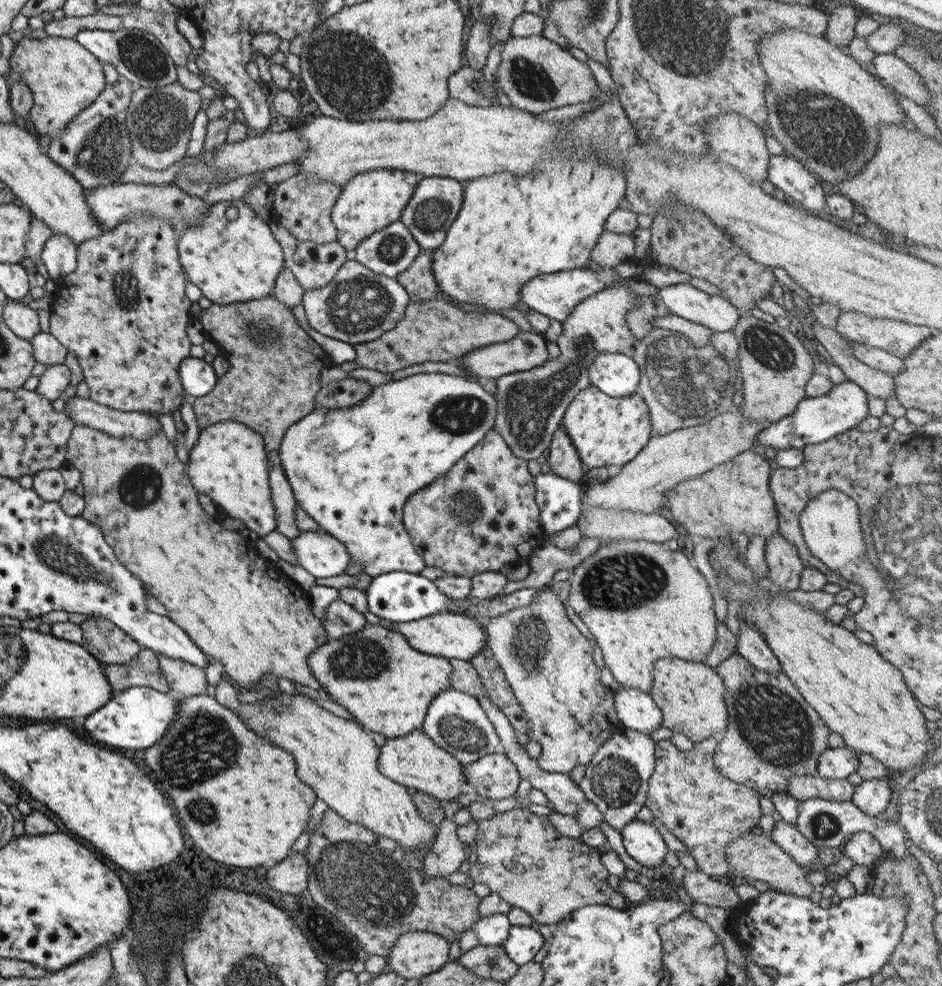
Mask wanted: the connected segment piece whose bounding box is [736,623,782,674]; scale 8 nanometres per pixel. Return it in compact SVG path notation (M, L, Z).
M747 623L739 624L739 639L736 644L736 654L741 655L757 670L763 672L782 672L778 660L773 656L772 650L767 646L761 633Z

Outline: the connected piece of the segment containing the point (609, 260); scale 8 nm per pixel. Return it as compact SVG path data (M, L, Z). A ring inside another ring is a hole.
M603 230L591 249L590 259L602 267L614 267L634 256L631 234Z

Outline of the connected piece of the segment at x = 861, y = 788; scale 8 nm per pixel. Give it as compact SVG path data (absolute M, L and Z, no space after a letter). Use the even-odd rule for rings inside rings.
M885 777L869 781L862 780L854 786L850 800L863 814L881 817L892 794L891 782L891 779Z

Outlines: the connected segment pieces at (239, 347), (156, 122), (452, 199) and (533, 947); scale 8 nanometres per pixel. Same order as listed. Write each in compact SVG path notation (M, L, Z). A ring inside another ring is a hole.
M270 297L228 305L212 303L209 308L201 310L199 321L202 330L220 346L229 368L207 394L190 400L198 428L222 420L234 420L258 432L262 436L265 450L277 450L285 430L314 408L321 360L325 356L322 346L307 335L287 307L274 305Z
M177 81L165 86L133 88L124 121L131 154L137 164L151 170L163 170L181 160L190 139L193 116L203 105L197 91L189 91Z
M447 177L419 178L399 220L407 227L421 248L437 248L445 238L449 225L457 216L463 200L463 184Z
M512 926L507 938L501 943L505 956L517 966L530 962L544 940L541 934L531 927Z

